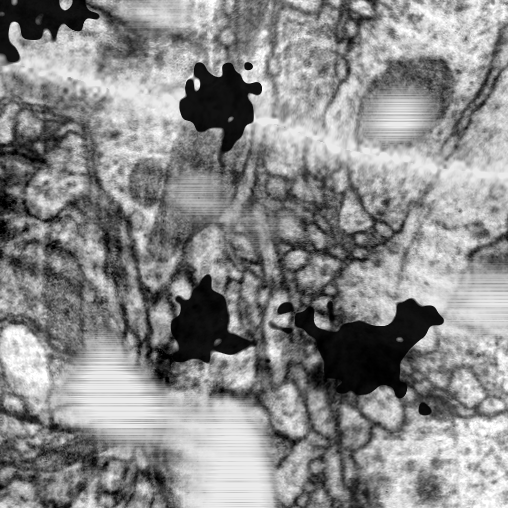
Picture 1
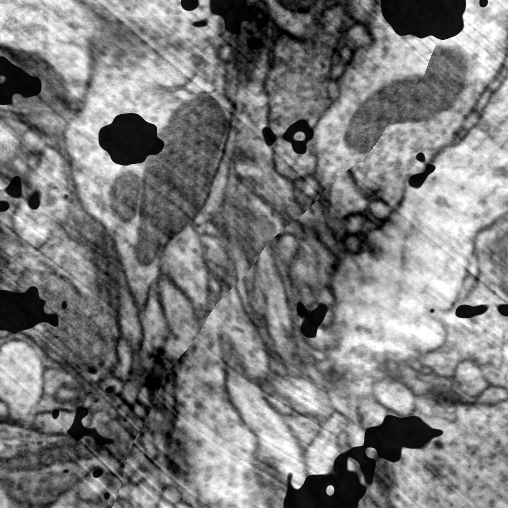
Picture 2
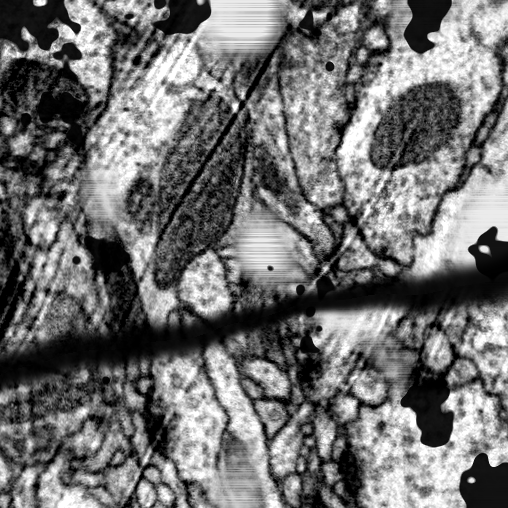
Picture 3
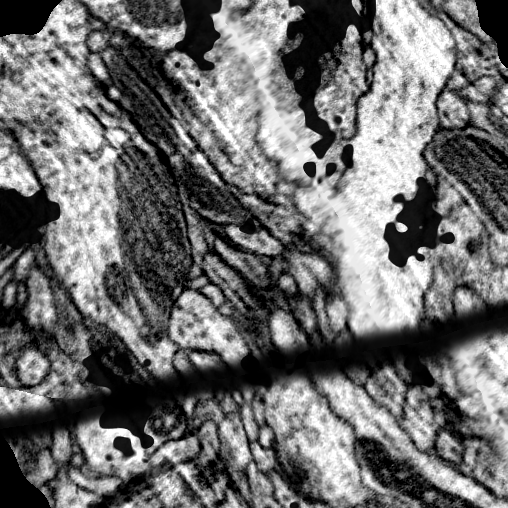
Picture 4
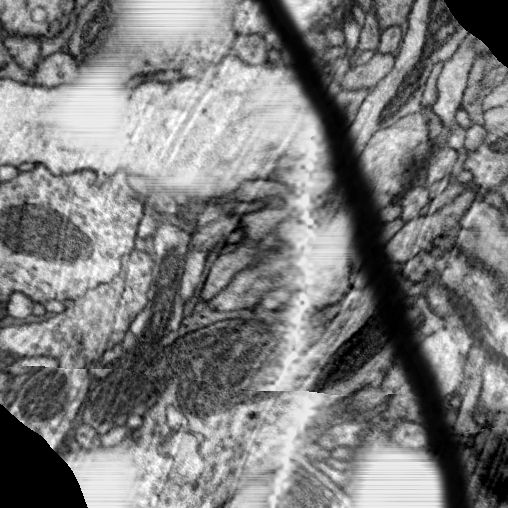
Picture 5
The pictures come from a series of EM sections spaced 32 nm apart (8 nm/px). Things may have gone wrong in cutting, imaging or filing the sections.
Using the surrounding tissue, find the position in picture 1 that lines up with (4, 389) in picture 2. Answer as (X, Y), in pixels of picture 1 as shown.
(15, 381)

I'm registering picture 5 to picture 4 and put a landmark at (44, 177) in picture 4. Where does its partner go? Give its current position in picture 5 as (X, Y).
(238, 480)

